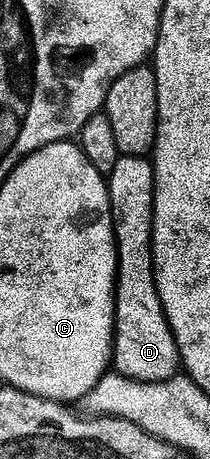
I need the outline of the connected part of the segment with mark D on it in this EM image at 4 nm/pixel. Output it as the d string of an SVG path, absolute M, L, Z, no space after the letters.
M147 156L125 157L114 163L107 173L108 199L112 208L112 230L116 236L116 324L112 334L111 364L115 372L133 377L136 381L169 381L181 368L176 340L168 326L162 303L154 283L152 270L152 162Z

